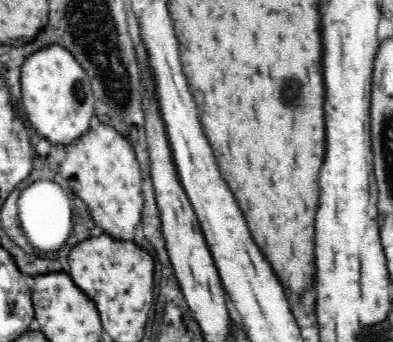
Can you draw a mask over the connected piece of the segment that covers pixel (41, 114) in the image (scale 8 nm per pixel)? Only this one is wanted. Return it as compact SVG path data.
M51 44L41 48L41 52L31 54L21 66L20 78L25 114L39 134L66 147L89 130L93 116L91 82L79 62L63 46Z

